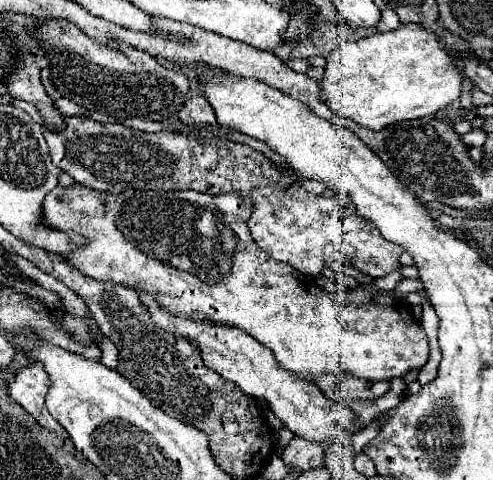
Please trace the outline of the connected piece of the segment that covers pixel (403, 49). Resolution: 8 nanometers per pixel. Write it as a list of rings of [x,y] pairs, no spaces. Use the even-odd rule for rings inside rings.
[[[400,23],[398,29],[376,33],[366,39],[342,43],[326,57],[326,73],[320,81],[324,103],[340,117],[354,119],[358,125],[372,131],[380,131],[390,123],[404,119],[420,119],[434,115],[462,95],[464,71],[458,67],[458,61],[464,59],[462,51],[448,49],[442,39],[424,29],[420,23]]]

